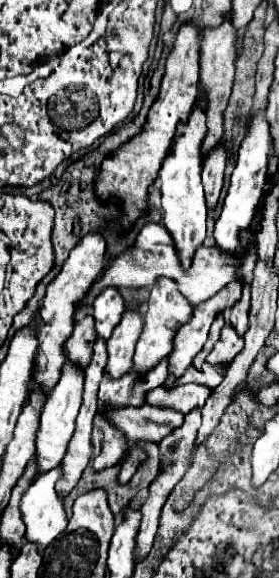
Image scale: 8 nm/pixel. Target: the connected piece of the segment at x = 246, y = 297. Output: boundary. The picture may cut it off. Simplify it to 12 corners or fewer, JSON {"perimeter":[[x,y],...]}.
{"perimeter":[[243,283],[241,299],[231,307],[231,325],[247,331],[251,285]]}

